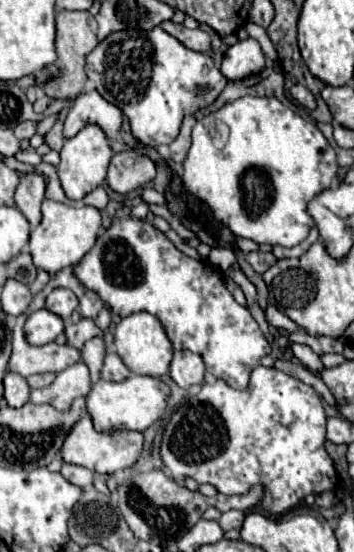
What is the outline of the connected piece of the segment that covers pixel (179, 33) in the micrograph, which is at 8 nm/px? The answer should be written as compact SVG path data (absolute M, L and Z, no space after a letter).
M163 21L161 29L165 29L169 35L173 35L175 39L179 39L185 47L193 49L193 51L201 51L207 53L211 49L211 35L203 29L187 29L185 25L177 25L173 21Z

